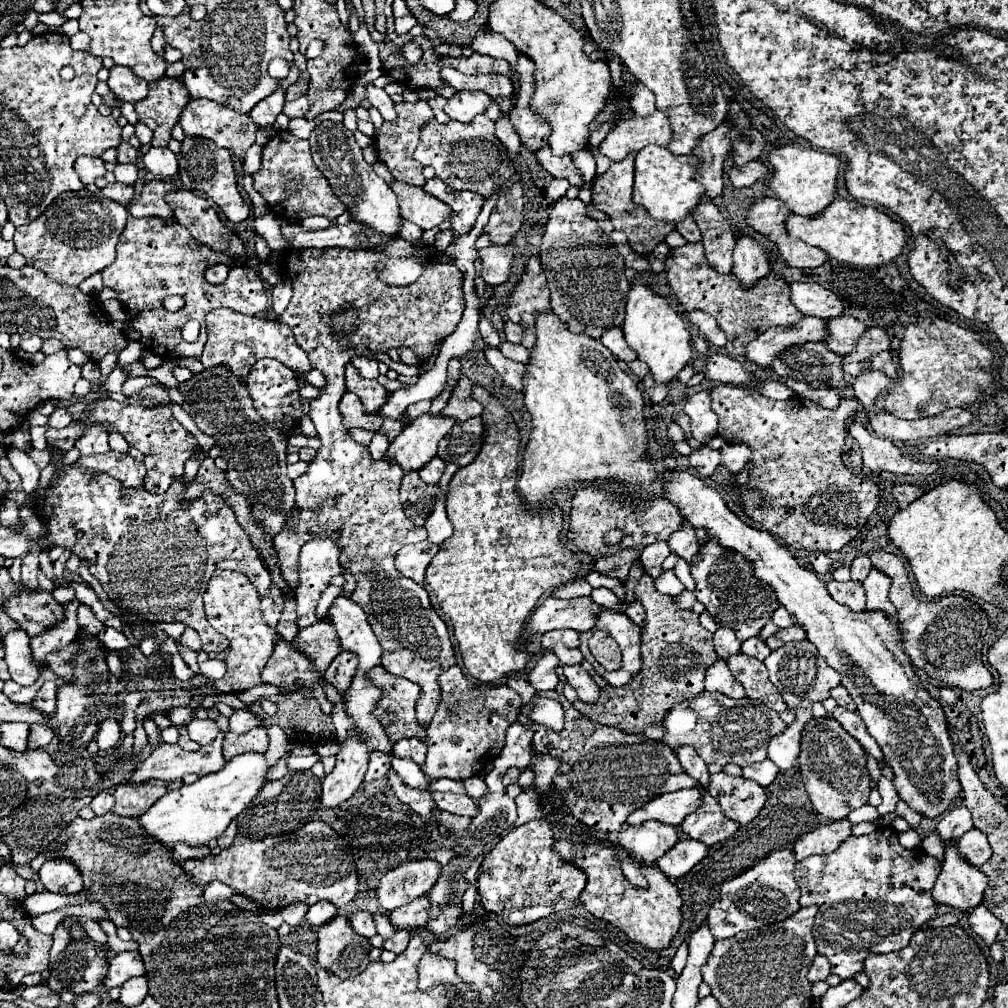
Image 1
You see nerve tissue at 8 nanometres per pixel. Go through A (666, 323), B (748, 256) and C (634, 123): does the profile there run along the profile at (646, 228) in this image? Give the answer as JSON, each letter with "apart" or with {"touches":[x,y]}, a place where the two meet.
{"A":"apart","B":"apart","C":{"touches":[625,156]}}

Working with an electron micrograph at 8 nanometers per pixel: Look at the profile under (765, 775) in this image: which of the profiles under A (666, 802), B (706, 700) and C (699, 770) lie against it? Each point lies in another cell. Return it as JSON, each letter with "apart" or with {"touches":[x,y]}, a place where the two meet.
{"A":"apart","B":{"touches":[755,763]},"C":"apart"}

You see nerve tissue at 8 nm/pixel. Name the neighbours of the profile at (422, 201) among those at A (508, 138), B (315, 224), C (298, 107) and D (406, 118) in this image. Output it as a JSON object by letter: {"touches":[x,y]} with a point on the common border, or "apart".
{"A":"apart","B":"apart","C":"apart","D":{"touches":[408,184]}}

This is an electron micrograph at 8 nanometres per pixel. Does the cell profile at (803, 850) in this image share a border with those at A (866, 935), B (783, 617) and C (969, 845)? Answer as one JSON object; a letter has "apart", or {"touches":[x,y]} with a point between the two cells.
{"A":{"touches":[826,854]},"B":"apart","C":"apart"}

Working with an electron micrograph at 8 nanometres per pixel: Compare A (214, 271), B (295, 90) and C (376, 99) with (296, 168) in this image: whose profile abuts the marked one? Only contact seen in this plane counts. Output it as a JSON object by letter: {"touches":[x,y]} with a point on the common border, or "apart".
{"A":"apart","B":"apart","C":"apart"}

